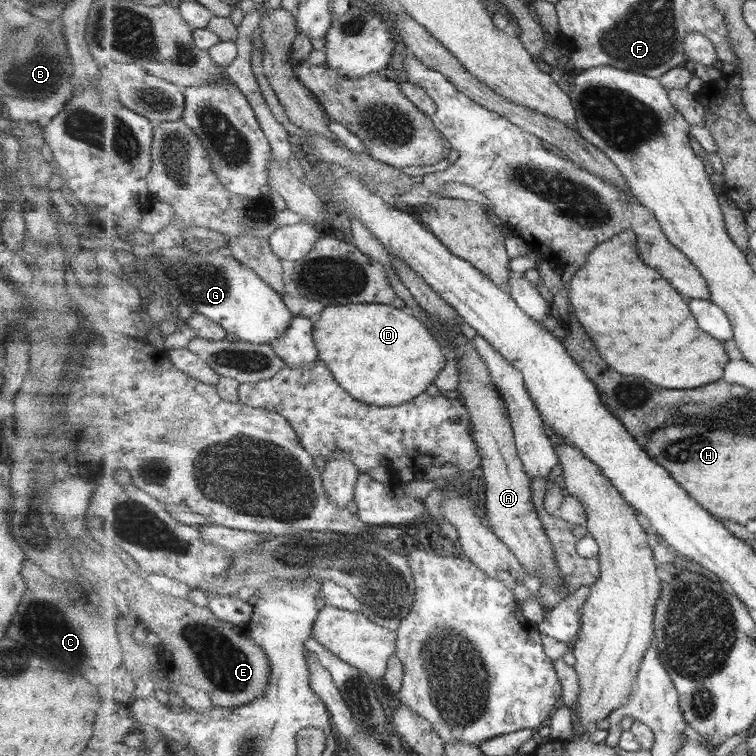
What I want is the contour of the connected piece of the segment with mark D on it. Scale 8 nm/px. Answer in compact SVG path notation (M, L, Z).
M375 303L326 306L314 321L313 336L319 360L329 367L335 380L352 397L367 404L396 407L425 392L431 392L433 380L447 366L443 346L435 340L428 326L412 316L407 309Z

